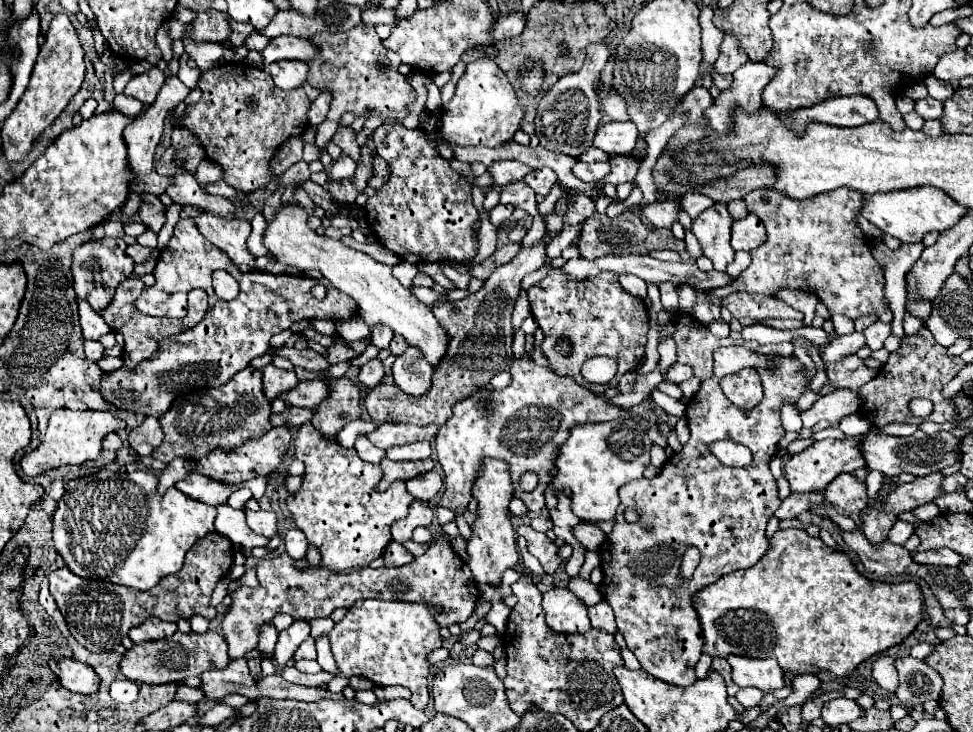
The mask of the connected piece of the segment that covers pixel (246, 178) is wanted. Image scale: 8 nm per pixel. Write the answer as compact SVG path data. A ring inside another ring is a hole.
M220 63L216 67L210 67L204 71L204 87L202 87L202 99L196 105L186 107L186 117L182 119L182 127L192 131L200 143L206 149L206 155L216 161L224 169L224 181L230 183L236 189L242 191L254 191L258 187L264 187L270 179L270 159L274 157L276 149L294 135L302 135L308 127L308 109L310 109L310 99L306 97L304 89L296 91L282 91L274 89L272 77L264 69L248 67L246 63ZM254 97L258 101L258 107L254 111L248 111L246 99Z

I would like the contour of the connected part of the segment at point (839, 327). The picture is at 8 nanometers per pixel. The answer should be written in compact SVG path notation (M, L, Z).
M832 315L834 331L837 335L847 335L855 331L854 321L844 315Z

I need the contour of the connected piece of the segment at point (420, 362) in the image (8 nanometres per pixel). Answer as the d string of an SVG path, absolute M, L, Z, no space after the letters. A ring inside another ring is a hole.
M408 347L402 355L396 357L392 365L392 377L400 389L404 389L408 395L424 395L430 387L432 379L432 367L424 359L422 351L418 347Z

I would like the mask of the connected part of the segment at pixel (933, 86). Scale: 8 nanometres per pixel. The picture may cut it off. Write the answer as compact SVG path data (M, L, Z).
M928 75L924 81L926 81L926 85L928 85L930 97L934 97L934 99L938 99L938 101L946 101L946 99L954 93L954 87L952 87L950 83L944 83L944 81L940 81L940 79L932 77L932 75Z

